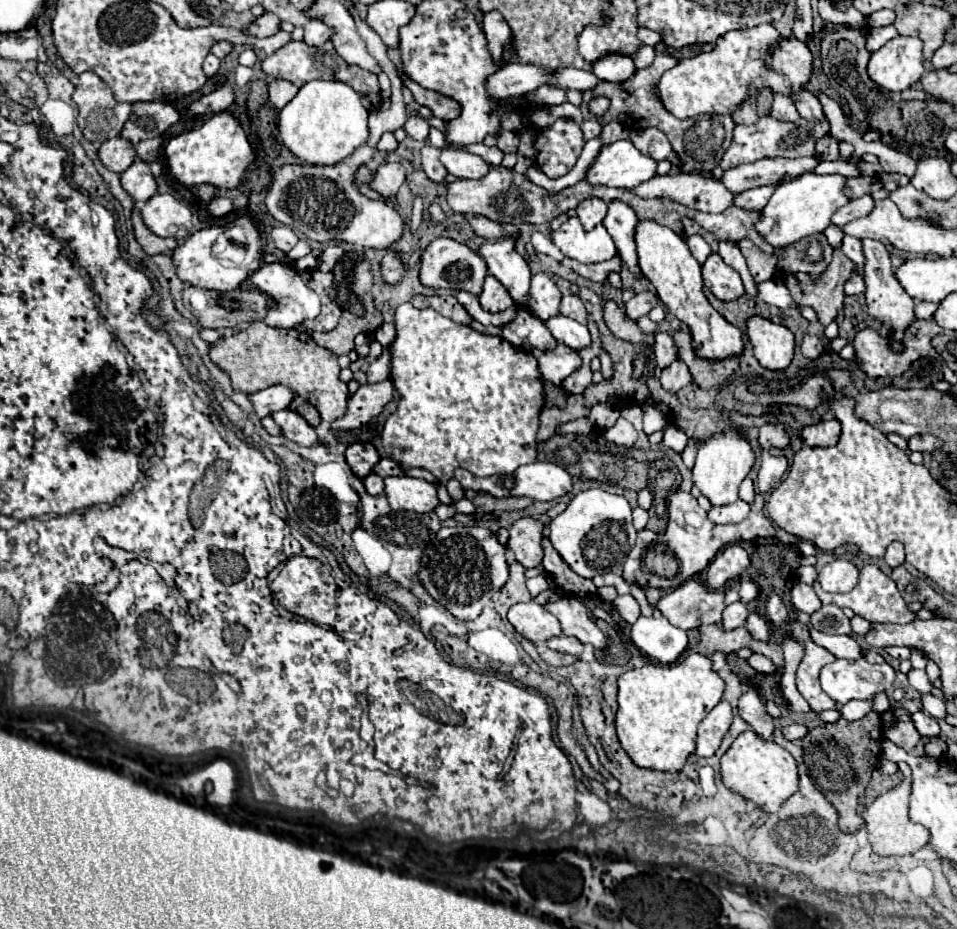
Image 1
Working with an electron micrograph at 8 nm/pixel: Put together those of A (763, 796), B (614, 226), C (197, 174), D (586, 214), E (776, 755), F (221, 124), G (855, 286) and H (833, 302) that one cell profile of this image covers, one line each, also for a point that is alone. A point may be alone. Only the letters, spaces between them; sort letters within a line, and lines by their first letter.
A E
B
C F
D
G
H

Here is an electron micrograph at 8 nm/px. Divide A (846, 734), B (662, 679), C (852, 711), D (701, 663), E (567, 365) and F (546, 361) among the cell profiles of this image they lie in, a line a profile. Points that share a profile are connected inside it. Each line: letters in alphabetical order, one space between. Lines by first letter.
A
B D
C
E F

